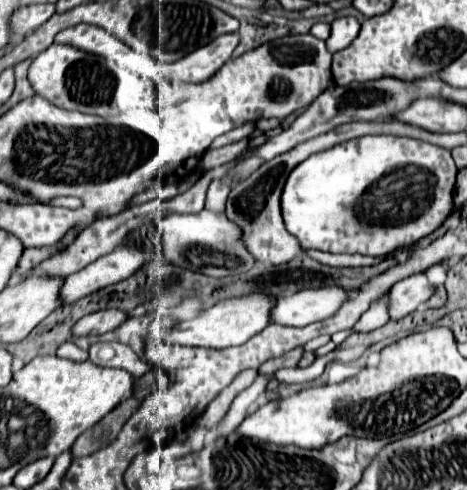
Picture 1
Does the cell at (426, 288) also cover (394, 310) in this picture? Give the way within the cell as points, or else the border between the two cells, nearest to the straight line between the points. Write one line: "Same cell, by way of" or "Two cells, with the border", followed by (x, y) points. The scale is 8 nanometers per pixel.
Same cell, by way of (411, 304)

